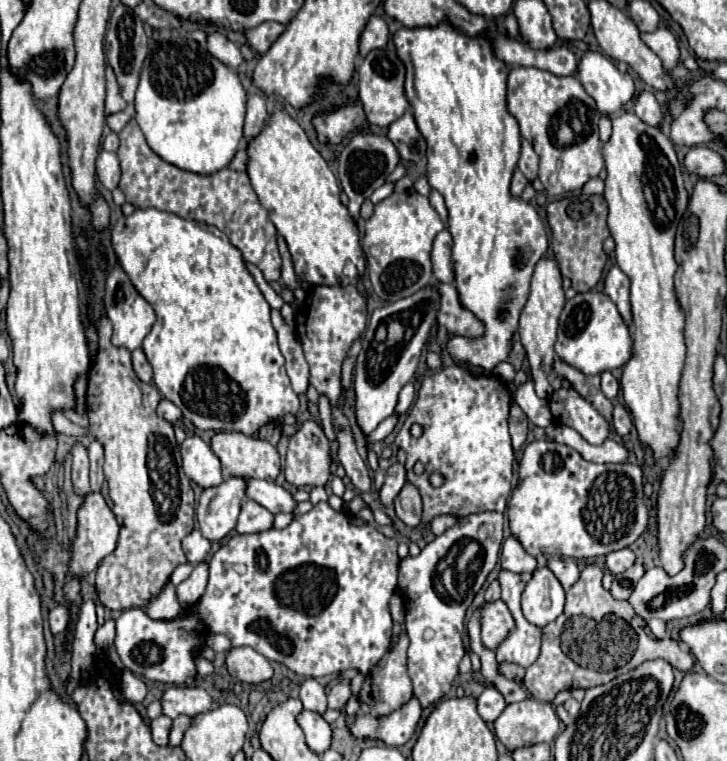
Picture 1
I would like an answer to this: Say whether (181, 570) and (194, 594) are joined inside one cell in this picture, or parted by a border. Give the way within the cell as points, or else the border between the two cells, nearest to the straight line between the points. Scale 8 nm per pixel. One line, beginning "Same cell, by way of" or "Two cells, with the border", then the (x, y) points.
Two cells, with the border (175, 586), (178, 586), (180, 583), (182, 583), (182, 581), (185, 581), (192, 574), (194, 566)

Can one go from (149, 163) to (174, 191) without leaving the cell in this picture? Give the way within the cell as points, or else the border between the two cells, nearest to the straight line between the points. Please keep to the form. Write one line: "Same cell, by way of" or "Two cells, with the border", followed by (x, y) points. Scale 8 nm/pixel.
Same cell, by way of (161, 167)

